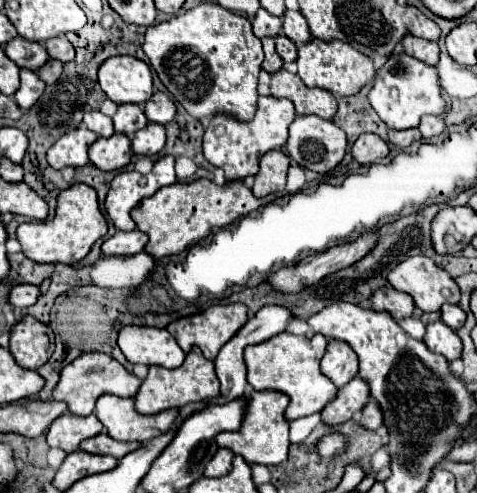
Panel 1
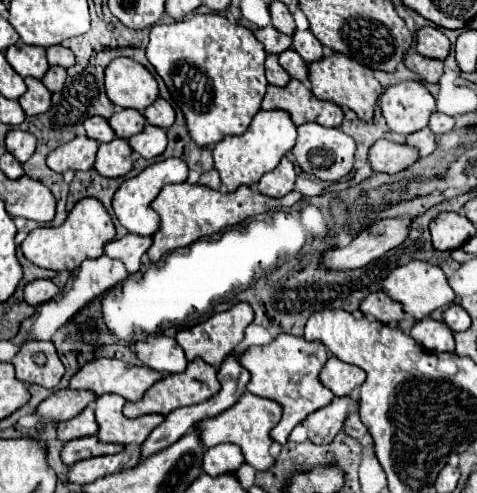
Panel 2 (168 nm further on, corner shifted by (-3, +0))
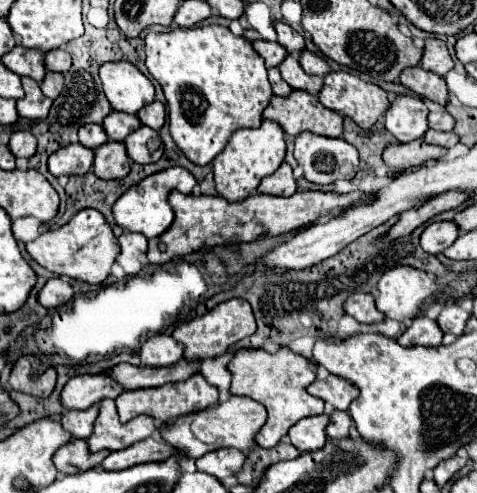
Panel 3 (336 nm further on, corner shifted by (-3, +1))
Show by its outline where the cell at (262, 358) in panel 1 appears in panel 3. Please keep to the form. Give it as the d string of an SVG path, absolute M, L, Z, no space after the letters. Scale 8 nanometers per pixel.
M280 346L280 350L274 354L256 348L242 348L232 356L232 360L228 362L228 370L232 372L232 394L254 398L268 410L268 420L256 436L256 442L262 448L274 448L290 430L290 426L294 426L302 418L324 412L324 402L320 402L320 398L308 394L306 390L310 382L316 380L316 368L316 362L292 352L288 346Z

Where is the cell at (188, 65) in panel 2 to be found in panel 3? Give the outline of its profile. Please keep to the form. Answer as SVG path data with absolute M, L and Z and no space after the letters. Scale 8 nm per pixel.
M218 24L148 34L146 66L150 74L160 82L164 96L168 100L170 134L174 142L194 164L200 166L212 162L212 158L222 152L222 148L226 146L226 142L236 130L258 128L262 122L262 110L268 106L268 100L272 96L264 58L256 54L256 50L246 38L234 36L226 26L218 26Z

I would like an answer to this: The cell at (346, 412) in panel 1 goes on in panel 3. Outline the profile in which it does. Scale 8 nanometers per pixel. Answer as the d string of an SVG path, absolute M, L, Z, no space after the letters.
M328 414L302 418L298 424L294 424L290 428L290 432L288 432L290 442L302 452L320 450L326 444L326 434L324 434L326 424L328 424Z

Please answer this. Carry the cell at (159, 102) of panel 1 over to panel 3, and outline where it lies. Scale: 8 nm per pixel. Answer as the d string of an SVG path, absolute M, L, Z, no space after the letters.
M154 100L152 104L144 106L140 112L138 112L138 118L144 126L150 126L154 130L160 130L166 122L166 106L158 100Z

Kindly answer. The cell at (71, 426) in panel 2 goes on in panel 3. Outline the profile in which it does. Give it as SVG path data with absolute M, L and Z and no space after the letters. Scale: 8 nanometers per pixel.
M90 406L88 410L66 410L62 412L60 424L64 430L72 434L72 438L88 438L92 434L92 424L98 416L98 406Z

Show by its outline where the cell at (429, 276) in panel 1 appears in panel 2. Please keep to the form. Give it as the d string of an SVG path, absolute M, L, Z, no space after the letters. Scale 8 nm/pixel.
M410 261L408 265L402 265L402 267L396 267L384 281L382 281L382 291L402 303L402 309L404 313L412 315L416 321L428 317L434 309L438 307L446 307L452 303L452 299L456 297L454 291L450 289L448 285L448 279L446 275L442 273L440 267L436 265L428 265L428 263L420 263L420 261Z

